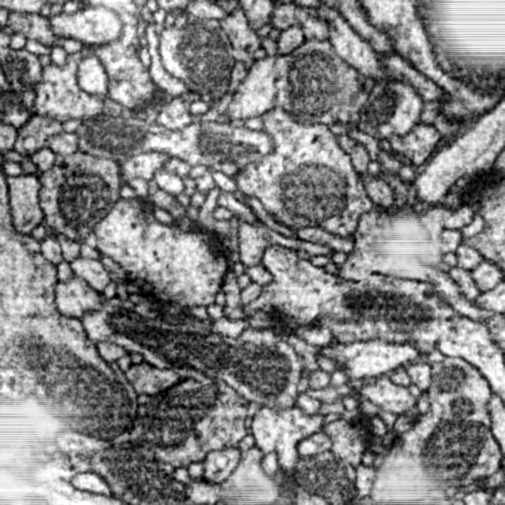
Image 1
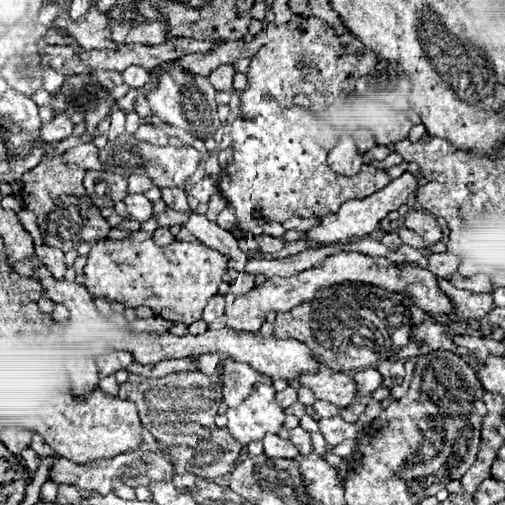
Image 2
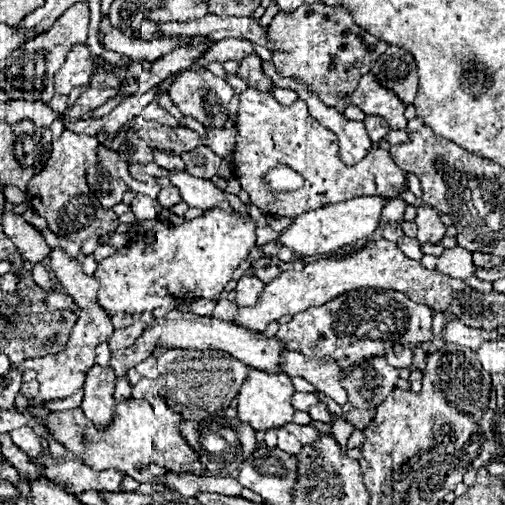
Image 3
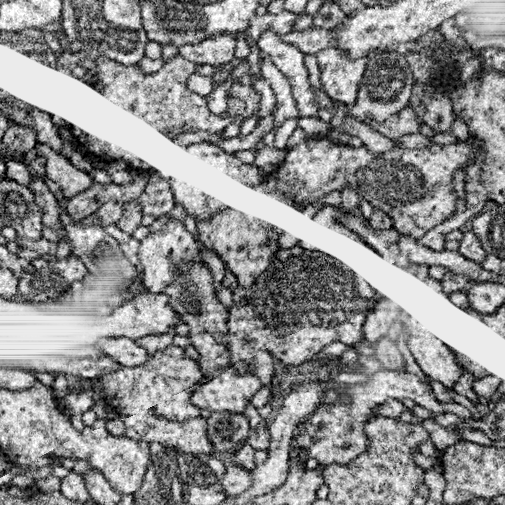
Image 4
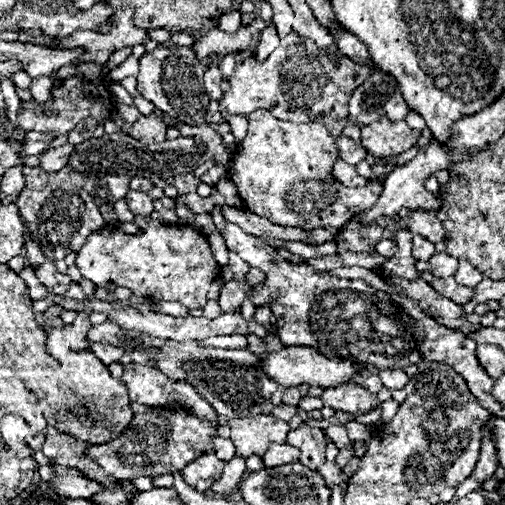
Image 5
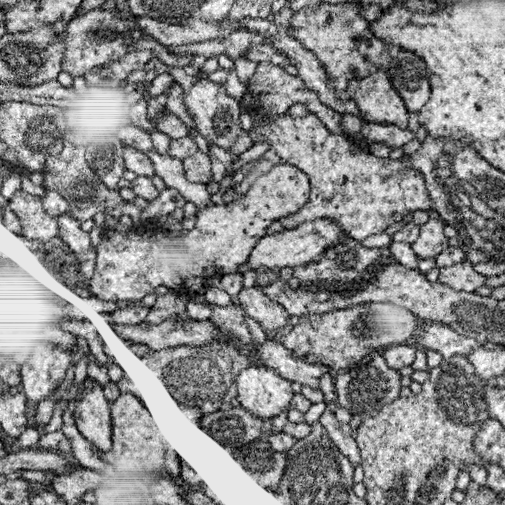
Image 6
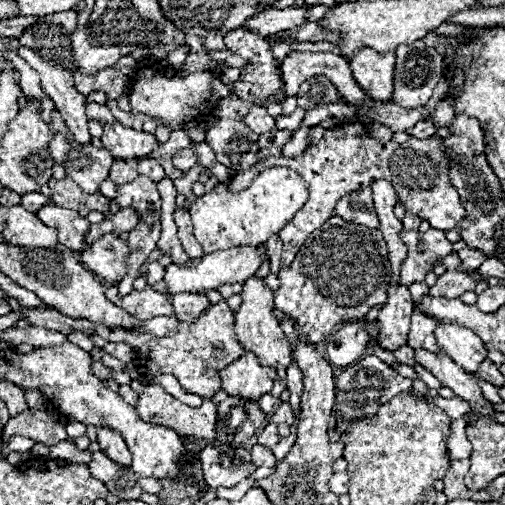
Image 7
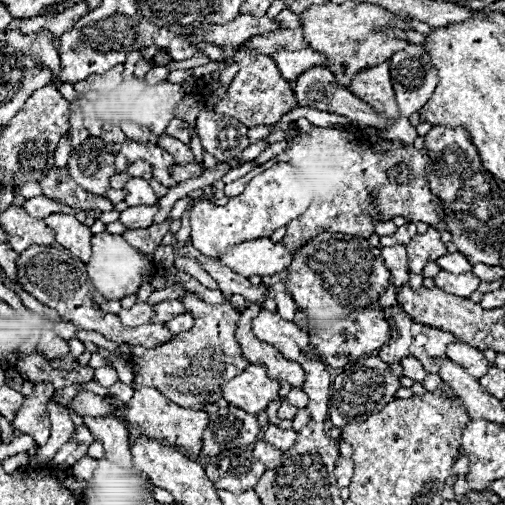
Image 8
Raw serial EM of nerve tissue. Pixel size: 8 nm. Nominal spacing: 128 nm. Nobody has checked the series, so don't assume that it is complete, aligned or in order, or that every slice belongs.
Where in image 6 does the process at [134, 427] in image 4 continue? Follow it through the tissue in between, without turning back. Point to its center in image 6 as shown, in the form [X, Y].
[140, 443]

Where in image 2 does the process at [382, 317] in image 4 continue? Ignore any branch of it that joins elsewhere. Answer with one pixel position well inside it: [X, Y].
[421, 223]

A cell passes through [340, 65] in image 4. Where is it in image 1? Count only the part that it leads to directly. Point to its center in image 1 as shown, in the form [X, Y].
[418, 146]

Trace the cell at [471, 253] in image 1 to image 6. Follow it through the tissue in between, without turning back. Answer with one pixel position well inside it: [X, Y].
[461, 278]

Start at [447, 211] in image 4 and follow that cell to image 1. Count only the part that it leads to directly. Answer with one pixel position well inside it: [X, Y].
[307, 182]

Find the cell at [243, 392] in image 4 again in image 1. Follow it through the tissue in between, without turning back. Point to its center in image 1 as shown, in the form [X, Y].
[280, 432]

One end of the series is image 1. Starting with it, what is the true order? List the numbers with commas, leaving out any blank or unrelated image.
1, 5, 2, 3, 6, 8, 7, 4

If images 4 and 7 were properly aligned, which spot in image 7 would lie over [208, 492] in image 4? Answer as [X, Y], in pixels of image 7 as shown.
[227, 469]

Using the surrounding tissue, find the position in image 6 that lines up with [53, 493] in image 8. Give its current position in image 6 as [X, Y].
[50, 496]

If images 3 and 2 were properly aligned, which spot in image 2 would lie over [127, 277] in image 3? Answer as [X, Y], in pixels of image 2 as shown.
[118, 276]

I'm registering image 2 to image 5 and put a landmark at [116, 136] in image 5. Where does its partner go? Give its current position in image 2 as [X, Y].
[119, 140]

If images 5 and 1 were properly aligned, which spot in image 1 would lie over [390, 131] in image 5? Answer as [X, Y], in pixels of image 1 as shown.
[409, 131]

